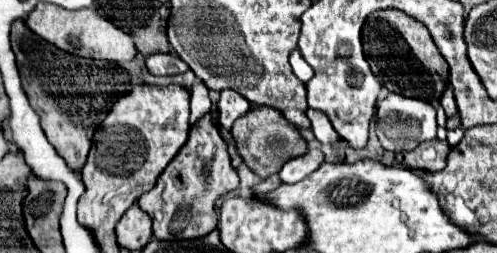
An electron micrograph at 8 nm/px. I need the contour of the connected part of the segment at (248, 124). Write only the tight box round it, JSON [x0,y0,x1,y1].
[230,106,306,178]

